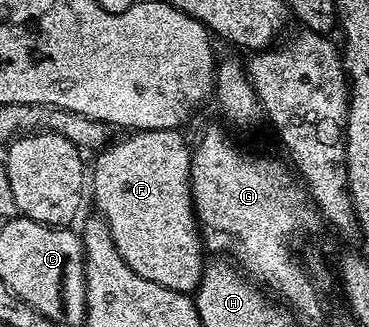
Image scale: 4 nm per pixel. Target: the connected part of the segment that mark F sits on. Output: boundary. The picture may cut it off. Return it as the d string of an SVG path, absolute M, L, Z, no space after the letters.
M178 130L174 131L136 131L127 133L124 139L116 138L114 142L98 152L95 163L95 203L99 206L98 214L109 225L109 233L113 237L113 241L117 245L117 253L121 253L121 257L129 265L129 269L133 269L133 273L137 273L141 277L145 277L145 281L153 281L157 285L161 285L165 289L173 289L174 291L182 291L184 293L194 292L203 280L203 269L205 266L205 244L201 234L201 224L195 213L195 205L191 198L191 157L192 148L187 147L185 140L179 136Z

